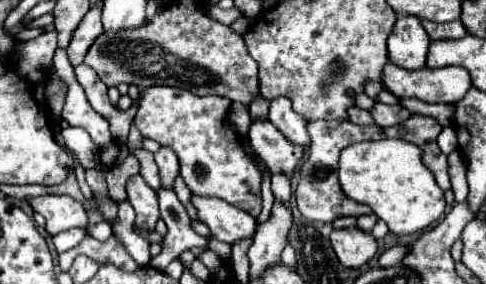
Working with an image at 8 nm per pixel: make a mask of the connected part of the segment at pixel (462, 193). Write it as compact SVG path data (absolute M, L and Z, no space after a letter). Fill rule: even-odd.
M460 150L448 156L448 172L450 172L452 190L456 194L456 202L464 202L468 196L468 182L466 182L466 162Z

